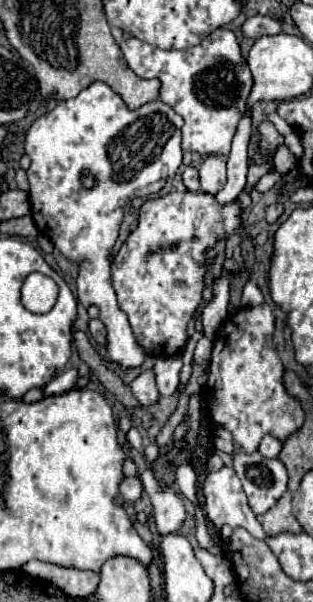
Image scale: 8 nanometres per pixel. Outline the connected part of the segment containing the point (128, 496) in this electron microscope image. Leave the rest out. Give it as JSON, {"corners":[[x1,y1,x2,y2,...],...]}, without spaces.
{"corners":[[125,477,121,481,121,485,119,485,119,493,121,493,121,497,125,501,135,503,141,497,141,493,143,493,143,485,141,485,139,477]]}

